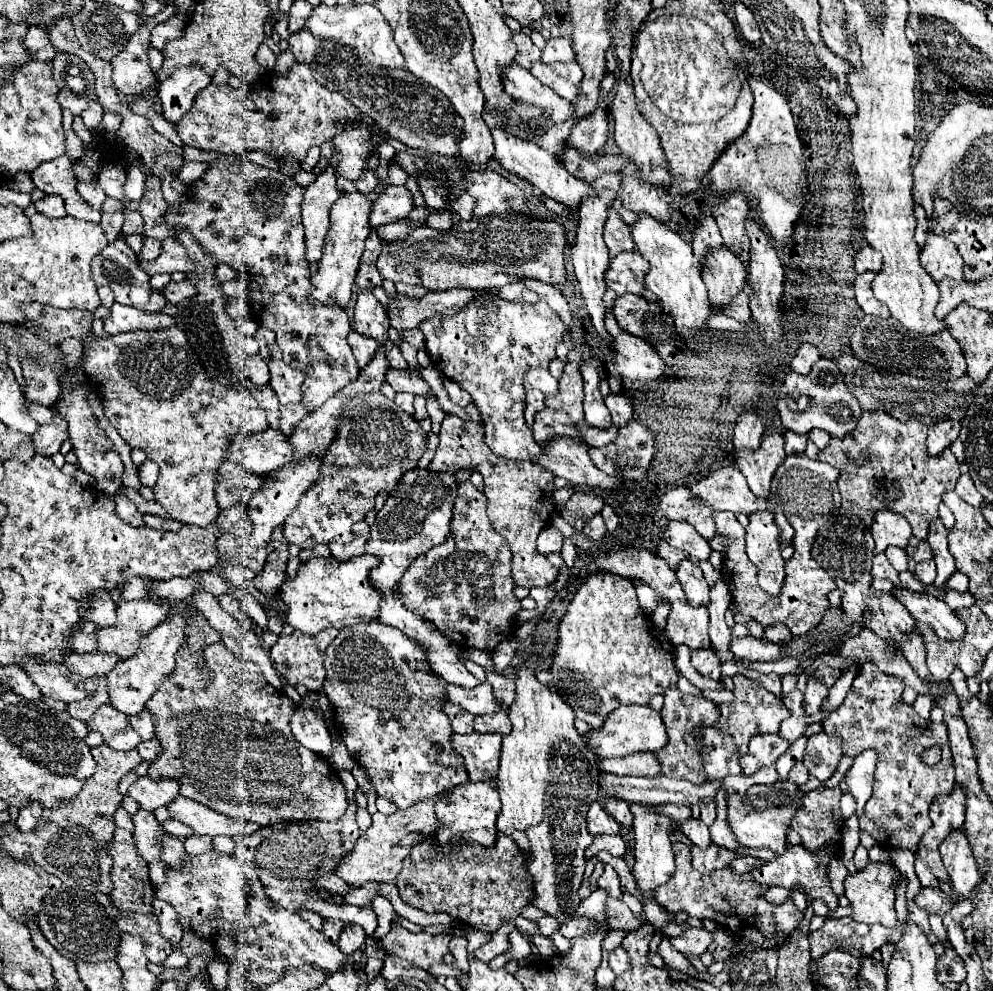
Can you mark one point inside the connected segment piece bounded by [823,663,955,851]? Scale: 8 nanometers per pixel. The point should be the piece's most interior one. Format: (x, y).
(873, 716)

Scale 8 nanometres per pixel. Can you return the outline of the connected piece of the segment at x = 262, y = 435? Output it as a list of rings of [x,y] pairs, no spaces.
[[[267,427],[265,431],[239,431],[233,435],[227,461],[245,467],[251,473],[271,473],[287,465],[293,457],[293,447],[279,429]]]

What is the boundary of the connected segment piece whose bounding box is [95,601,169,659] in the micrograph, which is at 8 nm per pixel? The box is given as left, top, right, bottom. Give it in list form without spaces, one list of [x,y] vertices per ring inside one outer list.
[[[121,601],[117,605],[117,623],[113,627],[103,627],[95,631],[97,637],[97,649],[101,653],[115,653],[119,659],[129,659],[131,655],[137,653],[139,641],[153,629],[157,627],[169,613],[167,603],[157,605],[151,601]]]

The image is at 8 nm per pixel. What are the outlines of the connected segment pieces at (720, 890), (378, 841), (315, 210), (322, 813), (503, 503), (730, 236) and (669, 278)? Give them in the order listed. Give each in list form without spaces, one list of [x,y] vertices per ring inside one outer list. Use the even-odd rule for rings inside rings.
[[[675,843],[675,873],[673,877],[657,887],[655,899],[659,905],[667,907],[671,913],[685,911],[689,917],[699,917],[699,919],[711,919],[723,927],[727,927],[733,937],[733,947],[721,949],[721,955],[713,955],[715,961],[725,961],[729,959],[731,953],[735,951],[759,951],[759,949],[771,949],[779,947],[785,943],[785,939],[795,931],[797,923],[803,919],[803,913],[793,905],[793,899],[785,899],[781,905],[769,903],[763,893],[767,887],[759,885],[751,875],[739,875],[731,871],[731,867],[713,871],[703,875],[693,869],[691,865],[691,849],[685,843]]]
[[[425,799],[405,811],[397,811],[393,815],[383,815],[383,813],[375,813],[373,815],[373,823],[367,831],[361,833],[361,837],[357,839],[353,851],[349,851],[349,855],[345,855],[337,867],[335,867],[335,875],[341,877],[351,889],[363,887],[369,881],[395,881],[397,873],[401,871],[401,863],[405,859],[405,855],[409,855],[411,847],[401,847],[399,841],[409,835],[409,833],[433,833],[433,829],[437,827],[437,817],[433,811],[435,799]]]
[[[333,151],[329,165],[321,175],[317,175],[315,183],[305,187],[303,201],[303,225],[305,225],[305,245],[307,245],[307,261],[315,263],[321,259],[327,231],[329,231],[329,211],[333,203],[339,199],[339,189],[335,185],[335,167],[341,161],[339,151]]]
[[[223,643],[209,645],[203,653],[213,675],[211,681],[201,679],[199,665],[195,663],[191,651],[181,647],[175,655],[177,663],[173,675],[169,675],[169,679],[157,687],[147,703],[147,709],[155,721],[155,737],[163,747],[159,759],[149,767],[149,777],[177,779],[183,797],[217,809],[221,815],[235,817],[239,821],[251,821],[261,827],[283,821],[339,819],[347,809],[345,787],[337,777],[337,771],[323,755],[303,747],[293,737],[289,719],[297,705],[279,689],[273,689],[253,661],[243,661]]]
[[[445,415],[439,433],[439,447],[429,471],[435,473],[457,473],[461,469],[479,471],[485,479],[485,497],[487,497],[487,515],[491,525],[511,547],[513,553],[513,581],[523,587],[545,587],[555,581],[557,569],[547,561],[545,555],[537,553],[537,535],[551,521],[551,515],[557,511],[555,503],[555,475],[533,463],[517,463],[513,459],[501,459],[493,455],[485,443],[483,425],[475,421],[463,421],[457,415]]]
[[[733,193],[713,207],[713,215],[721,229],[723,243],[735,253],[739,253],[743,263],[747,263],[749,259],[749,237],[745,231],[745,211],[747,211],[747,197],[743,197],[743,193]]]
[[[639,213],[635,225],[631,227],[631,235],[635,239],[639,253],[651,265],[649,273],[645,275],[645,285],[663,301],[663,309],[673,315],[677,333],[683,339],[693,339],[697,333],[705,331],[705,321],[709,319],[711,311],[709,311],[707,289],[699,271],[701,263],[693,255],[691,247],[667,225],[655,221],[649,213]]]

